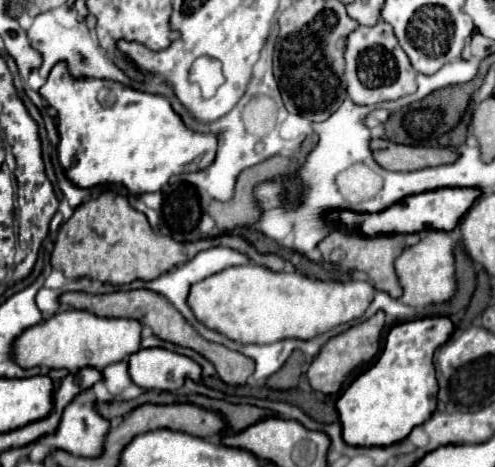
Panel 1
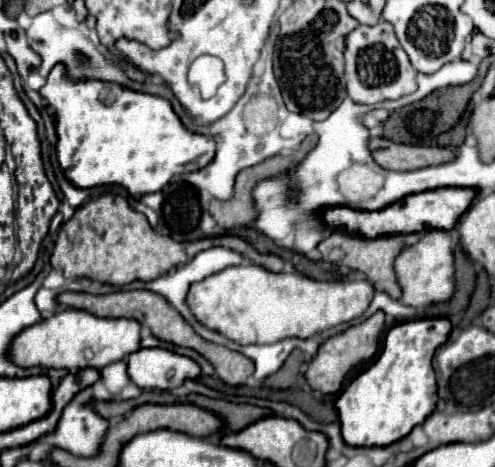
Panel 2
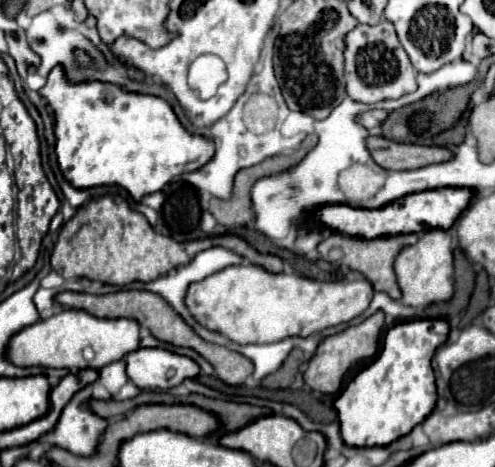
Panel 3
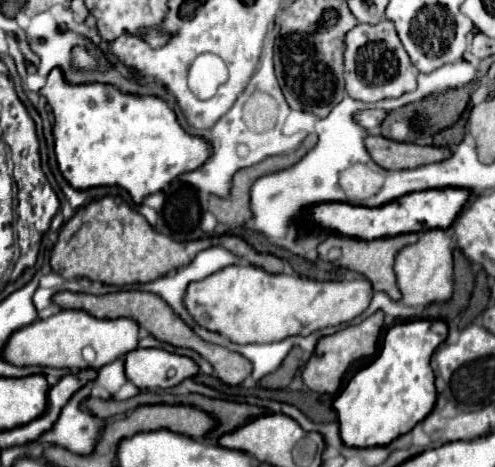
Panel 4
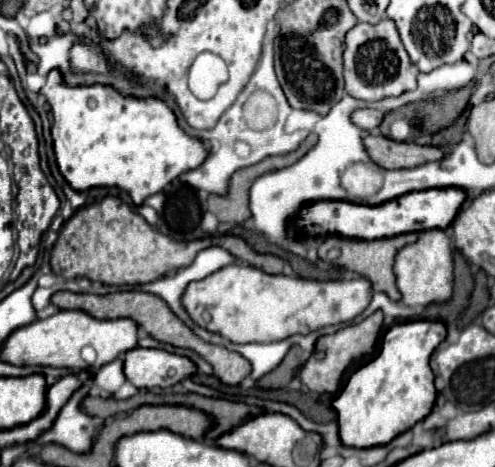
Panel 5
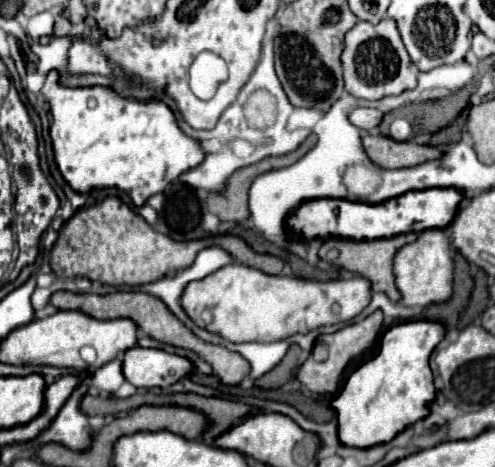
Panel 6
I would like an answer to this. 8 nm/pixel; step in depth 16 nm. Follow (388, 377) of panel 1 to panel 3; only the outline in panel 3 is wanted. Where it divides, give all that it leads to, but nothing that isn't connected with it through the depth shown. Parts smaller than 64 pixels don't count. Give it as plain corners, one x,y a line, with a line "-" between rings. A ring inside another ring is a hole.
442,318
402,322
388,330
378,358
358,372
334,402
348,446
388,446
428,418
438,400
432,356
448,332
450,324

